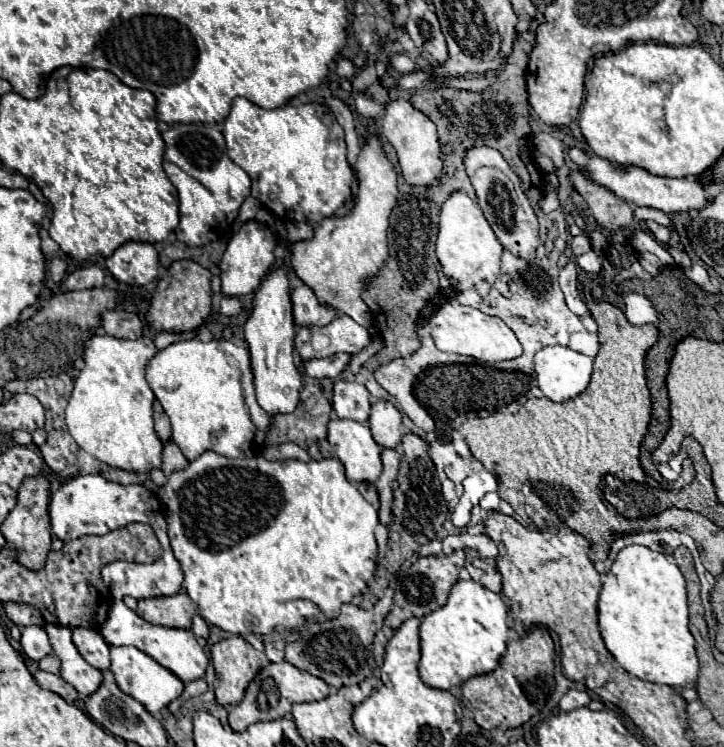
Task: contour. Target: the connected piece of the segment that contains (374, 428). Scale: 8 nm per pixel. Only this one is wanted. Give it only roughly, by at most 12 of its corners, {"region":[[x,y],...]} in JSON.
{"region":[[385,399],[371,405],[369,429],[381,447],[397,447],[401,413]]}

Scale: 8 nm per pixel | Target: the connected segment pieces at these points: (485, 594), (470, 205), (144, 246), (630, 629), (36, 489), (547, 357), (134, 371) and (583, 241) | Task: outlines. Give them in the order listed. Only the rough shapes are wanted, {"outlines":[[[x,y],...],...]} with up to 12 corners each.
{"outlines":[[[457,581],[421,619],[419,675],[451,689],[516,636],[501,595]],[[455,191],[441,207],[437,259],[485,295],[501,243],[481,207]],[[127,241],[107,269],[127,285],[157,279],[159,257],[151,243]],[[623,547],[599,629],[633,677],[697,681],[679,567]],[[23,479],[1,523],[21,565],[41,569],[51,551],[49,481]],[[563,345],[535,353],[539,389],[551,401],[583,393],[593,359]],[[93,335],[65,421],[107,465],[149,473],[163,443],[145,365],[157,349]],[[587,235],[573,237],[573,255],[591,251],[591,239]]]}

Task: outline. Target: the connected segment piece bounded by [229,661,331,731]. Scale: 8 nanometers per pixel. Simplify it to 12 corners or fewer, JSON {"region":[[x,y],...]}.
{"region":[[271,663],[229,711],[233,731],[289,715],[293,703],[321,701],[331,687]]}

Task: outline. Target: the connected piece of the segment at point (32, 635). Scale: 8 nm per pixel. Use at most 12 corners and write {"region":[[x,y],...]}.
{"region":[[37,625],[21,629],[23,653],[41,661],[53,653],[49,637]]}

